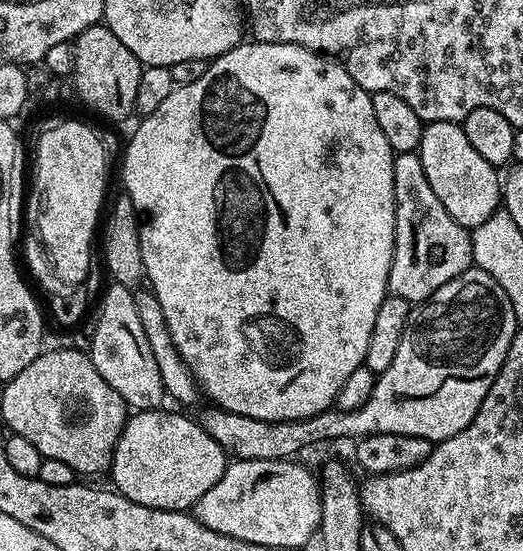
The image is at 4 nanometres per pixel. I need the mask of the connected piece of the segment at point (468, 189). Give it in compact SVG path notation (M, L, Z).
M428 121L421 135L419 155L427 186L435 190L435 198L443 202L443 210L447 210L447 214L451 214L459 226L470 230L477 228L502 207L502 177L498 169L471 147L464 127L458 121Z

